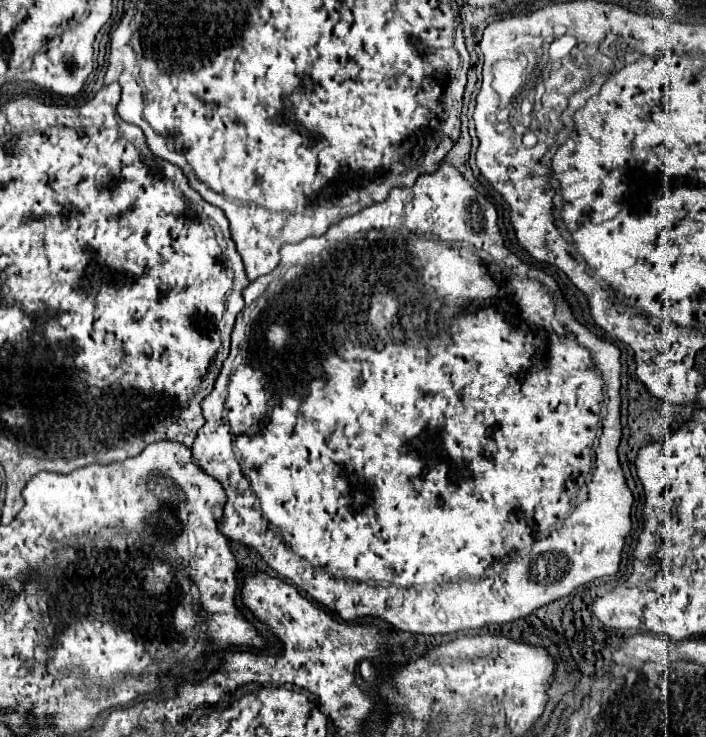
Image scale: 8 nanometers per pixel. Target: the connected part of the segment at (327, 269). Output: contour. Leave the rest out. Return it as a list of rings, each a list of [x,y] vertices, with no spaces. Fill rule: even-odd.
[[[442,162],[440,168],[438,168],[438,172],[420,176],[410,190],[408,190],[408,188],[394,188],[394,190],[390,192],[390,196],[388,196],[386,202],[380,202],[380,204],[374,204],[374,206],[370,206],[370,208],[364,208],[364,210],[360,210],[356,216],[344,218],[344,220],[340,220],[336,226],[332,226],[330,232],[326,234],[326,246],[328,246],[328,244],[334,244],[334,246],[320,248],[320,252],[316,252],[316,250],[318,250],[318,246],[316,246],[318,238],[322,238],[322,236],[309,237],[301,241],[302,244],[300,244],[300,242],[297,244],[287,243],[281,248],[280,254],[282,254],[281,257],[284,258],[284,276],[282,276],[280,280],[274,280],[272,286],[268,288],[266,306],[264,306],[264,310],[260,312],[258,320],[254,322],[254,332],[252,332],[252,340],[250,340],[248,354],[246,354],[244,362],[238,366],[236,374],[230,378],[230,384],[226,384],[226,382],[222,382],[222,378],[218,378],[212,394],[208,394],[208,396],[204,398],[204,402],[202,402],[202,414],[204,414],[204,420],[206,420],[206,422],[204,422],[202,430],[198,432],[198,438],[196,438],[194,446],[192,446],[192,458],[194,458],[194,462],[196,462],[198,468],[202,468],[208,476],[216,478],[216,480],[224,486],[226,502],[224,502],[224,508],[222,508],[220,532],[222,532],[224,536],[228,536],[228,538],[232,538],[232,540],[240,540],[240,542],[244,542],[246,546],[250,546],[252,550],[256,550],[256,552],[264,558],[264,562],[270,564],[280,576],[288,578],[288,582],[292,582],[296,588],[308,592],[316,602],[328,606],[328,608],[330,608],[332,612],[336,612],[342,620],[350,622],[350,620],[356,620],[356,618],[362,618],[362,616],[374,616],[374,618],[382,618],[384,622],[392,624],[392,626],[398,628],[398,630],[412,632],[412,634],[450,634],[450,632],[458,632],[458,630],[482,628],[482,626],[488,626],[488,624],[512,622],[512,620],[518,620],[518,618],[522,618],[522,616],[532,614],[536,608],[540,608],[540,606],[544,606],[544,604],[550,604],[550,602],[554,602],[554,600],[558,600],[558,598],[568,596],[574,588],[578,588],[578,586],[582,586],[582,584],[588,584],[590,580],[616,574],[616,572],[618,572],[618,566],[620,566],[620,554],[622,554],[622,548],[624,548],[624,538],[626,538],[626,536],[630,534],[630,530],[632,530],[630,510],[632,510],[632,504],[634,504],[634,496],[632,496],[630,488],[626,486],[624,472],[622,472],[622,468],[620,468],[618,452],[616,452],[616,448],[618,448],[618,444],[620,444],[620,436],[622,436],[622,428],[620,428],[620,370],[622,370],[620,350],[618,350],[614,344],[602,342],[602,340],[596,338],[596,336],[594,336],[594,338],[580,338],[580,336],[578,336],[578,334],[580,334],[578,330],[584,330],[584,336],[586,336],[586,328],[580,326],[580,324],[570,316],[570,308],[568,308],[568,304],[562,300],[562,294],[559,294],[557,291],[552,291],[556,297],[556,303],[560,302],[560,304],[556,304],[556,306],[558,306],[560,310],[568,310],[568,312],[566,312],[564,326],[566,326],[566,330],[568,330],[572,336],[576,336],[576,340],[580,342],[580,346],[578,346],[576,340],[572,340],[572,338],[568,338],[568,336],[564,334],[564,328],[560,326],[560,322],[556,320],[556,314],[554,314],[554,298],[552,298],[552,296],[546,292],[546,288],[540,284],[542,280],[534,282],[534,280],[532,280],[532,272],[528,272],[528,266],[524,266],[524,262],[520,262],[514,254],[510,254],[510,252],[504,248],[504,240],[502,240],[500,230],[498,230],[498,214],[496,214],[496,208],[494,208],[484,196],[480,196],[480,194],[462,178],[462,174],[460,174],[454,166]],[[298,244],[300,244],[300,246],[306,246],[306,248],[310,246],[310,248],[314,250],[312,256],[306,258],[306,260],[294,260],[294,258],[298,258],[298,254],[296,254],[296,246],[298,246]],[[274,320],[278,320],[278,324],[284,324],[284,326],[288,328],[288,344],[284,344],[278,352],[276,352],[272,346],[268,346],[268,342],[266,342],[266,338],[264,338],[264,332],[270,328],[270,324],[274,324]],[[602,378],[604,378],[604,384],[606,384],[608,404],[606,404],[606,416],[604,416],[604,420],[602,420],[602,436],[600,436],[598,448],[596,448],[596,470],[594,470],[594,474],[592,474],[592,480],[588,482],[588,498],[586,498],[582,504],[576,504],[578,492],[580,492],[580,480],[584,482],[584,478],[588,476],[588,462],[590,462],[590,456],[592,456],[592,444],[594,444],[594,438],[598,436],[600,402],[604,400],[604,394],[602,394]],[[232,434],[236,436],[236,448],[238,448],[240,454],[242,454],[242,468],[244,468],[244,472],[242,472],[242,468],[240,468],[240,462],[236,460],[236,454],[232,452]],[[264,516],[266,516],[280,532],[276,532],[276,528],[264,528]],[[380,578],[388,580],[388,584],[374,584],[374,580],[380,580]]]

